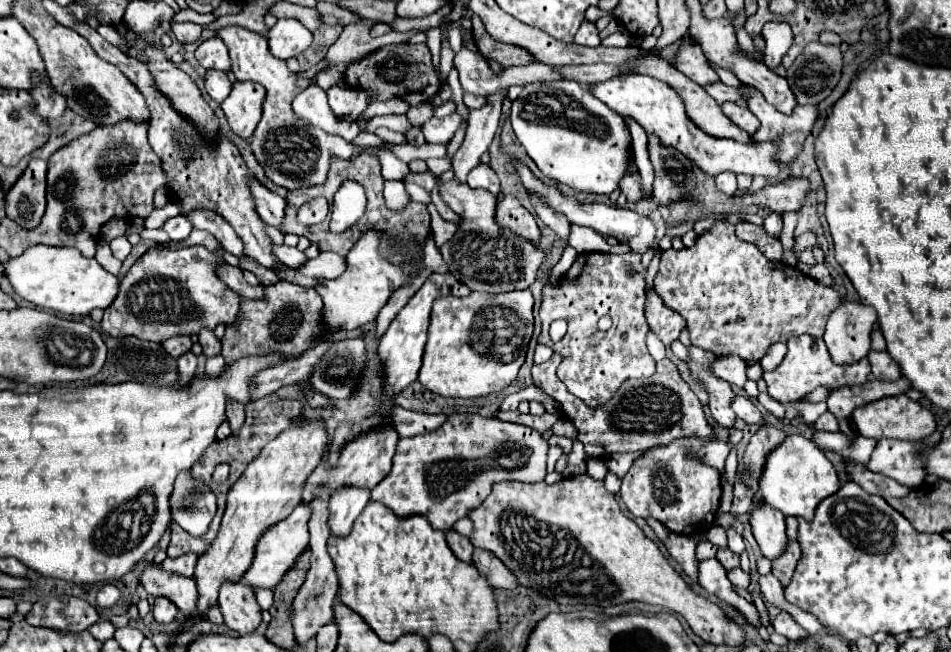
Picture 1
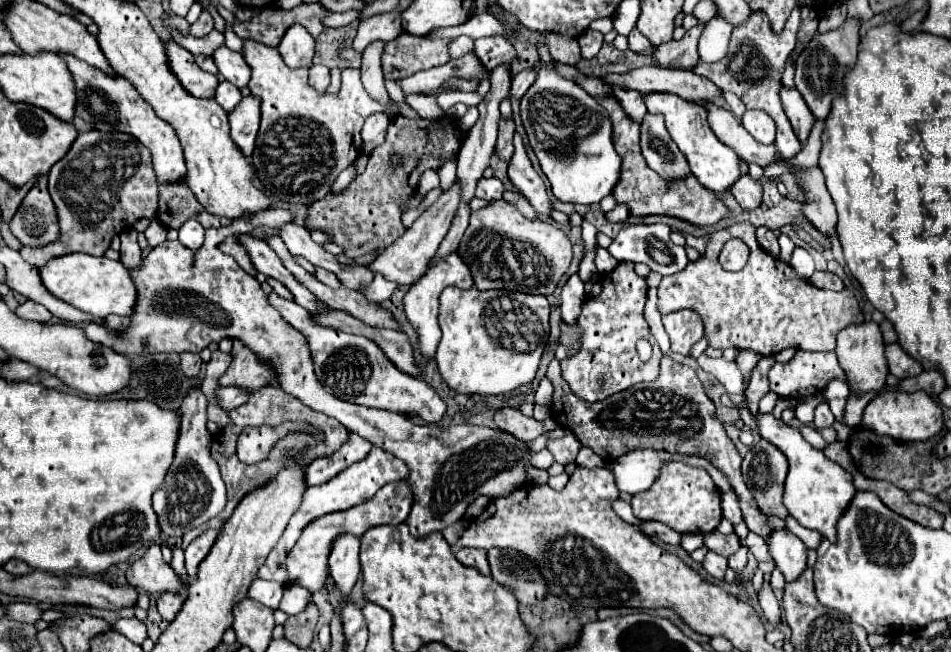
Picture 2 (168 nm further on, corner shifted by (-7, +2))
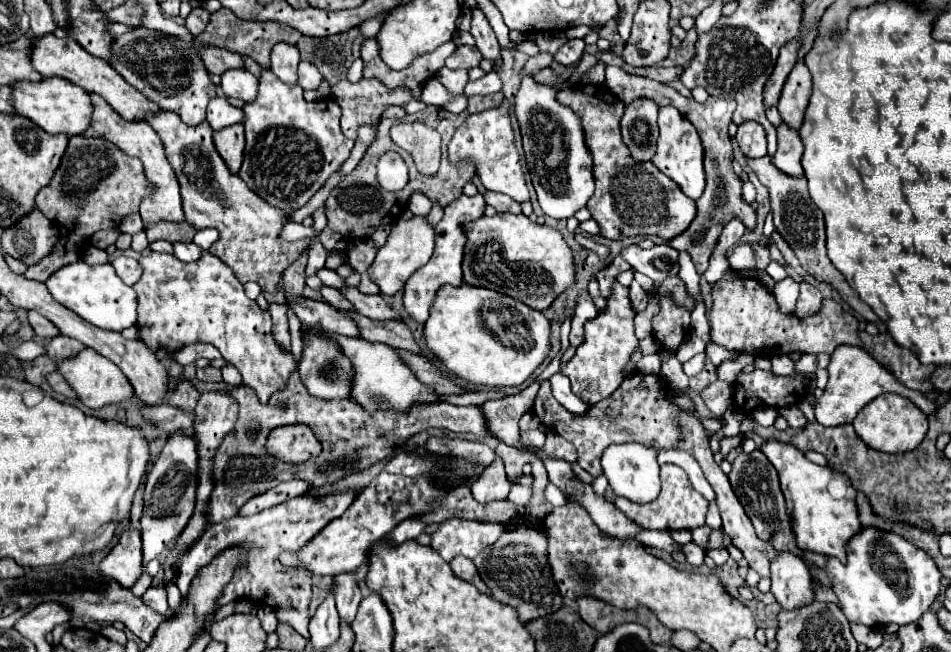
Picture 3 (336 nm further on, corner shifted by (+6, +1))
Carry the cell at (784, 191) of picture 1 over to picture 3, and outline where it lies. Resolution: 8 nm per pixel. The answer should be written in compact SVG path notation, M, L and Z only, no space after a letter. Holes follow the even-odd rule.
M574 84L558 90L558 102L570 106L580 118L586 134L588 148L594 158L596 192L588 200L592 218L600 224L600 234L612 240L636 234L652 234L660 238L674 238L682 234L696 218L696 202L686 198L676 182L660 172L652 162L634 162L630 150L620 136L620 118L624 114L624 102L616 98L606 86L598 84Z

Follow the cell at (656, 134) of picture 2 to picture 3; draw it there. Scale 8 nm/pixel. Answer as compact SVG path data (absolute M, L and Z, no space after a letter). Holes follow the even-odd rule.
M640 98L626 106L622 116L622 140L628 146L630 154L638 162L648 162L656 154L658 138L658 104L652 100Z

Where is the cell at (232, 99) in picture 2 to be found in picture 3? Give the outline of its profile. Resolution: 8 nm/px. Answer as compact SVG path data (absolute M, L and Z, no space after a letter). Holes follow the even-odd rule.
M214 96L208 102L208 116L206 120L210 122L210 126L214 130L220 130L224 126L236 124L236 122L244 122L244 112L240 108L234 108L226 98Z

